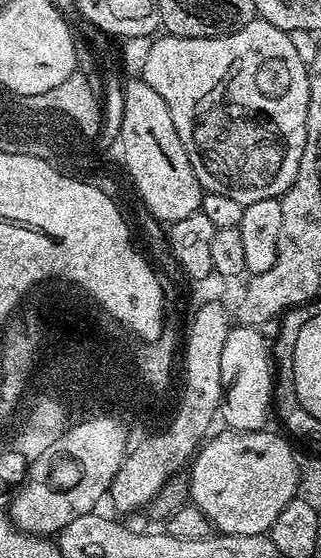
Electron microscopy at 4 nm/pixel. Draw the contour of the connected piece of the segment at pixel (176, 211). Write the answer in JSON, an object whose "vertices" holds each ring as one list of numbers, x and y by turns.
{"vertices":[[141,78,127,79,122,89,124,114,117,143,122,144,122,160,138,191,140,204,159,222,188,218,188,214,201,209,204,189,192,170,192,162,188,162,188,150,184,150,180,134,176,134,168,102,164,102,164,98,160,98,160,94]]}

